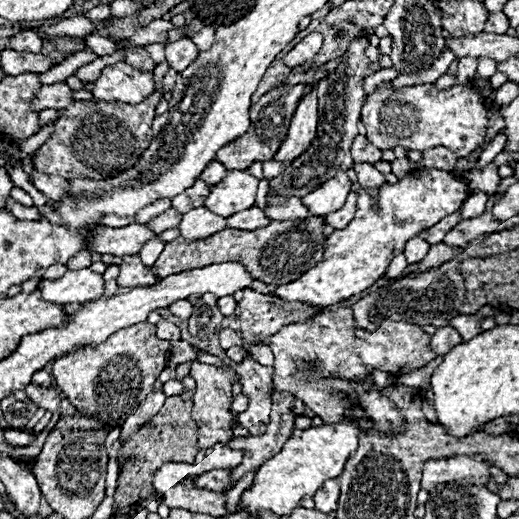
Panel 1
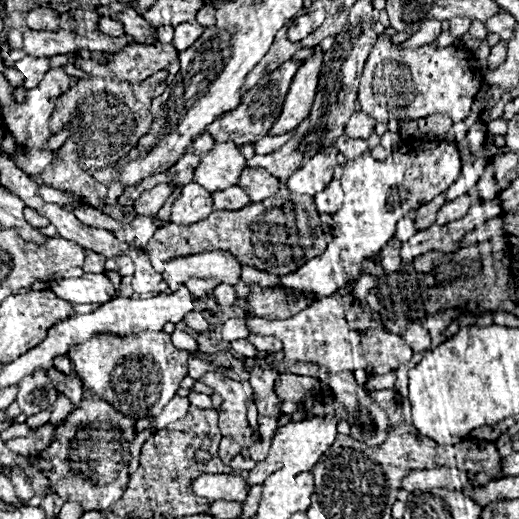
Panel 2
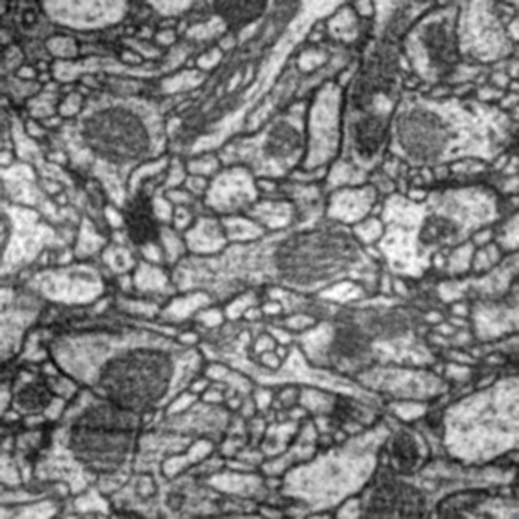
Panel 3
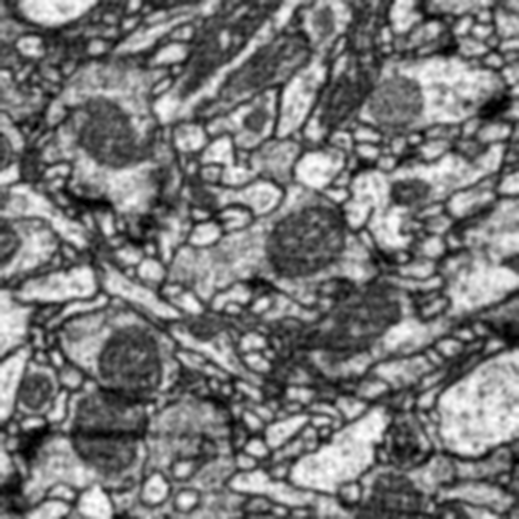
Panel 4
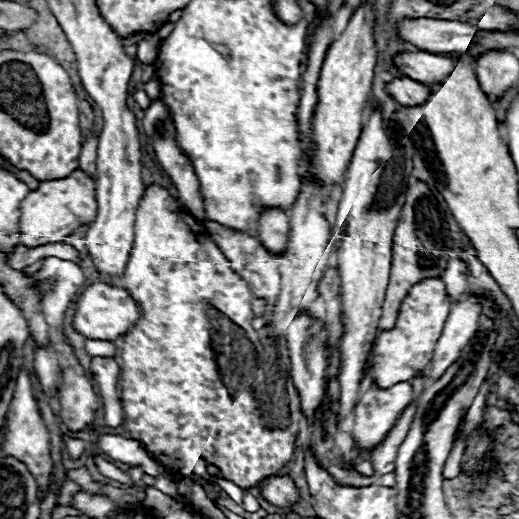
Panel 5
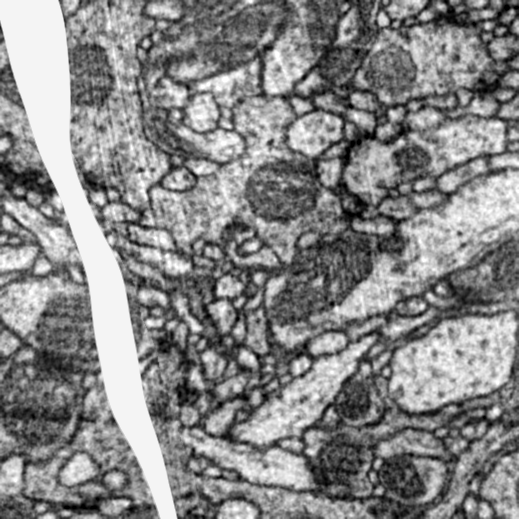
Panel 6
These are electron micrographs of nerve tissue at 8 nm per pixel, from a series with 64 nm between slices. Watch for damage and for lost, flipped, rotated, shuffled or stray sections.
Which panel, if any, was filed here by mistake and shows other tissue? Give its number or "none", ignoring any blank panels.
5

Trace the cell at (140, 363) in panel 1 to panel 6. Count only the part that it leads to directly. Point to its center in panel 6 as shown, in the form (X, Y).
(69, 322)

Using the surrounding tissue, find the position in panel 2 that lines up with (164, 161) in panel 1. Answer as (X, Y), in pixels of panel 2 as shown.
(159, 138)

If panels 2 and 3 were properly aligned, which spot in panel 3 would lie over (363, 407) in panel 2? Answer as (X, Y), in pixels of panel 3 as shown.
(400, 432)

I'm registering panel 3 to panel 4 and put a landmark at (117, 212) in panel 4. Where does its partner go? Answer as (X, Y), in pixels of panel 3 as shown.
(106, 205)

